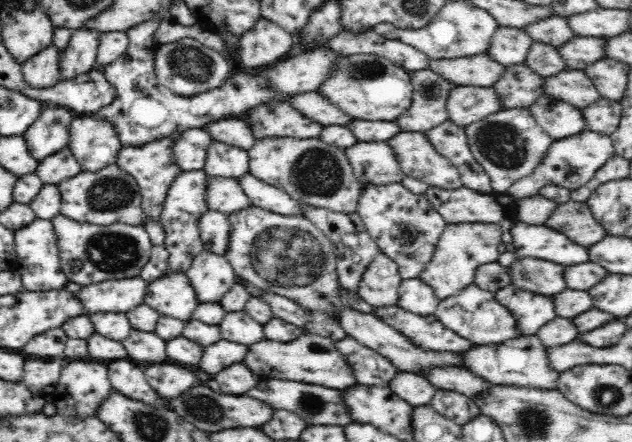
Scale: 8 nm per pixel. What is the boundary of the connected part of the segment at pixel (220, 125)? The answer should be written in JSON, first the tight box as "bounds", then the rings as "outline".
{"bounds":[199,118,256,151],"outline":[[[235,118],[217,119],[209,121],[199,127],[207,132],[211,139],[223,142],[248,151],[256,142],[249,125],[243,120]]]}

